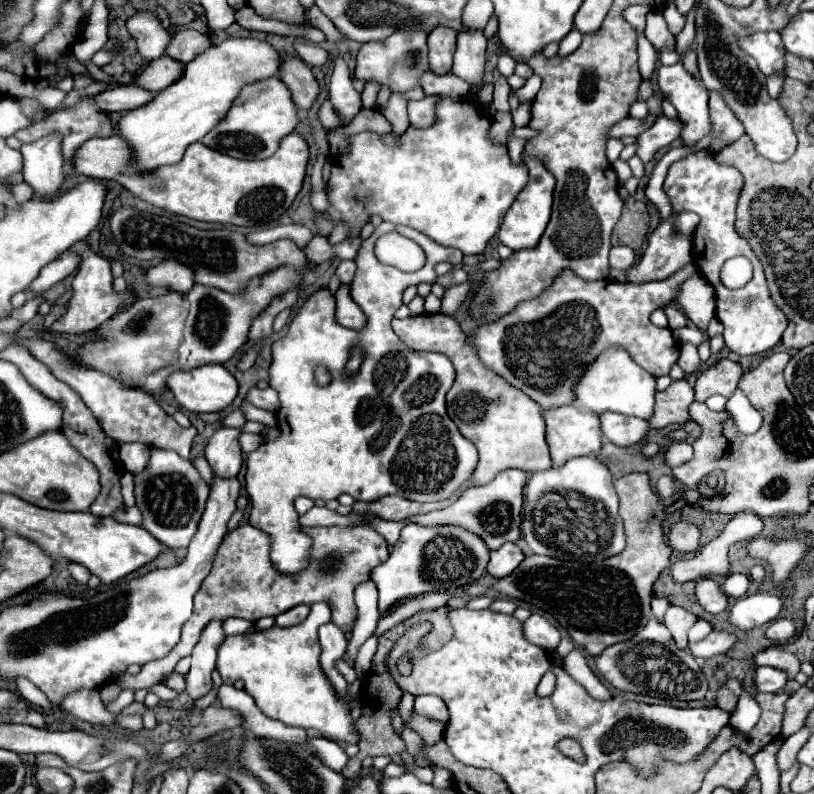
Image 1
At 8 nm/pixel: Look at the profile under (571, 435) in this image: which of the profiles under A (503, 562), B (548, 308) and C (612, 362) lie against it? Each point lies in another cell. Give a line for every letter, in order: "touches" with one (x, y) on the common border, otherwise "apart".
A: apart
B: touches (558, 407)
C: touches (585, 410)

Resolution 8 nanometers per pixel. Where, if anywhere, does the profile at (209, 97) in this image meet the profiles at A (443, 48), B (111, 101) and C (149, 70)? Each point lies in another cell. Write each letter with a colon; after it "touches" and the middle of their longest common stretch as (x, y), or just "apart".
A: apart
B: touches (142, 106)
C: touches (174, 81)

